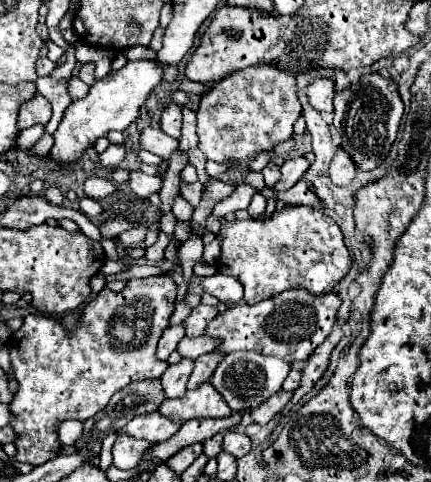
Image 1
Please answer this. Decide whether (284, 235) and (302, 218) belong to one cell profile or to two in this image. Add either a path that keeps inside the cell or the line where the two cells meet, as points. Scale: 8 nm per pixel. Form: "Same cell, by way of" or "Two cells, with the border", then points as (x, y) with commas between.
Same cell, by way of (294, 227)

